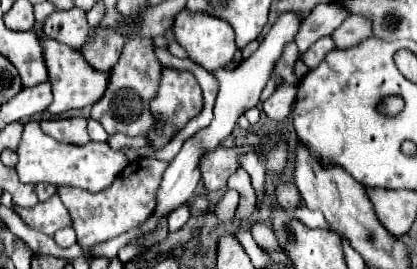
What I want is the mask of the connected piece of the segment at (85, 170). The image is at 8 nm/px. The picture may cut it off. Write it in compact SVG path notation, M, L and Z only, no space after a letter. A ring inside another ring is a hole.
M27 122L23 130L21 144L17 148L17 174L21 182L49 182L87 188L89 192L101 192L113 184L115 176L127 166L127 158L121 152L115 152L109 144L89 142L85 146L73 146L57 142L47 136L39 122Z

